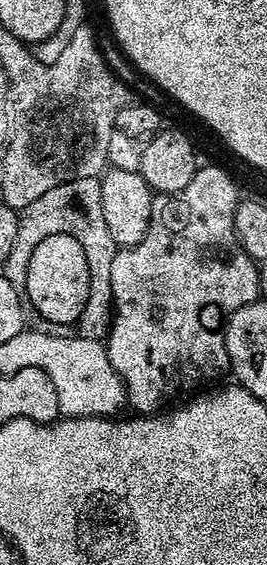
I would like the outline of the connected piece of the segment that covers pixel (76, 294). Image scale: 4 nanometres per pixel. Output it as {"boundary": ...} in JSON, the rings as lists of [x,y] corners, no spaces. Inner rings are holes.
{"boundary":[[[68,233],[52,234],[33,250],[24,289],[28,304],[54,324],[73,325],[89,296],[89,272],[84,247]]]}

